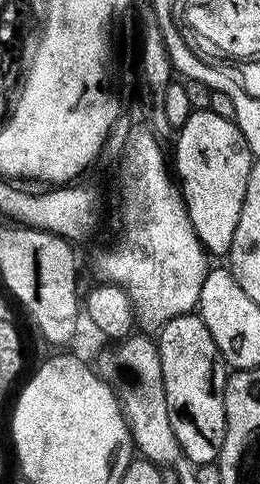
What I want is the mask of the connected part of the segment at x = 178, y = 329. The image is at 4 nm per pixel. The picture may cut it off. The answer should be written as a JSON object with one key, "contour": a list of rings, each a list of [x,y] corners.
{"contour":[[[196,312],[181,314],[164,323],[157,331],[156,343],[172,432],[186,458],[196,467],[213,463],[224,444],[226,431],[226,361],[216,348],[216,340],[212,340],[212,332],[208,332],[208,324]]]}

